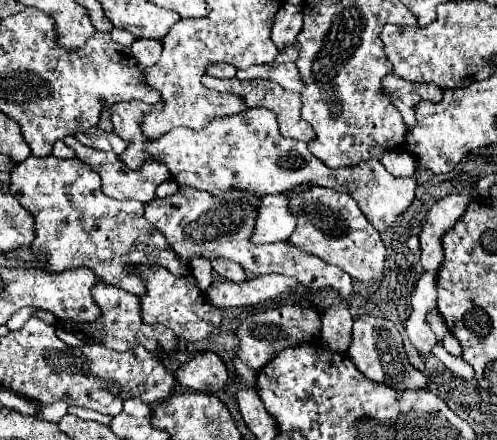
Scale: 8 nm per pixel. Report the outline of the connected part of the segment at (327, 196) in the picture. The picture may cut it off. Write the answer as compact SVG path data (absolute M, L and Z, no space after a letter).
M313 186L313 190L293 194L291 210L297 218L297 228L291 234L289 242L293 242L299 250L315 254L327 264L339 266L359 282L381 280L385 260L383 240L379 232L361 214L357 202L349 194Z

